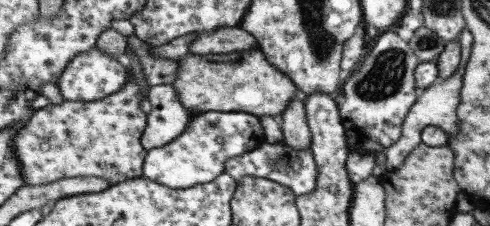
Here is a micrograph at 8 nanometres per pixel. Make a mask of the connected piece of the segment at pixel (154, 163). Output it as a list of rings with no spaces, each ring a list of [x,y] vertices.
[[[203,112],[192,114],[187,127],[174,140],[148,150],[141,176],[174,191],[204,184],[223,173],[223,162],[259,147],[265,142],[259,117],[247,112]]]

